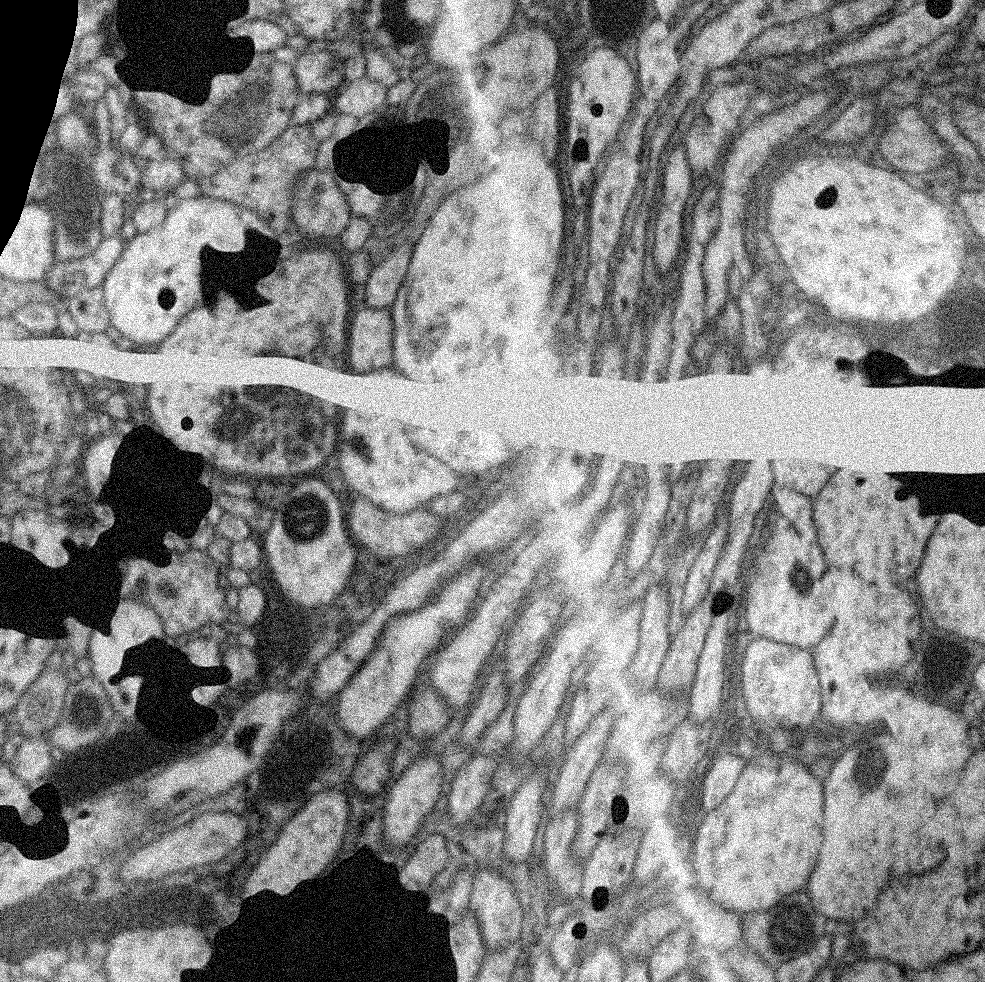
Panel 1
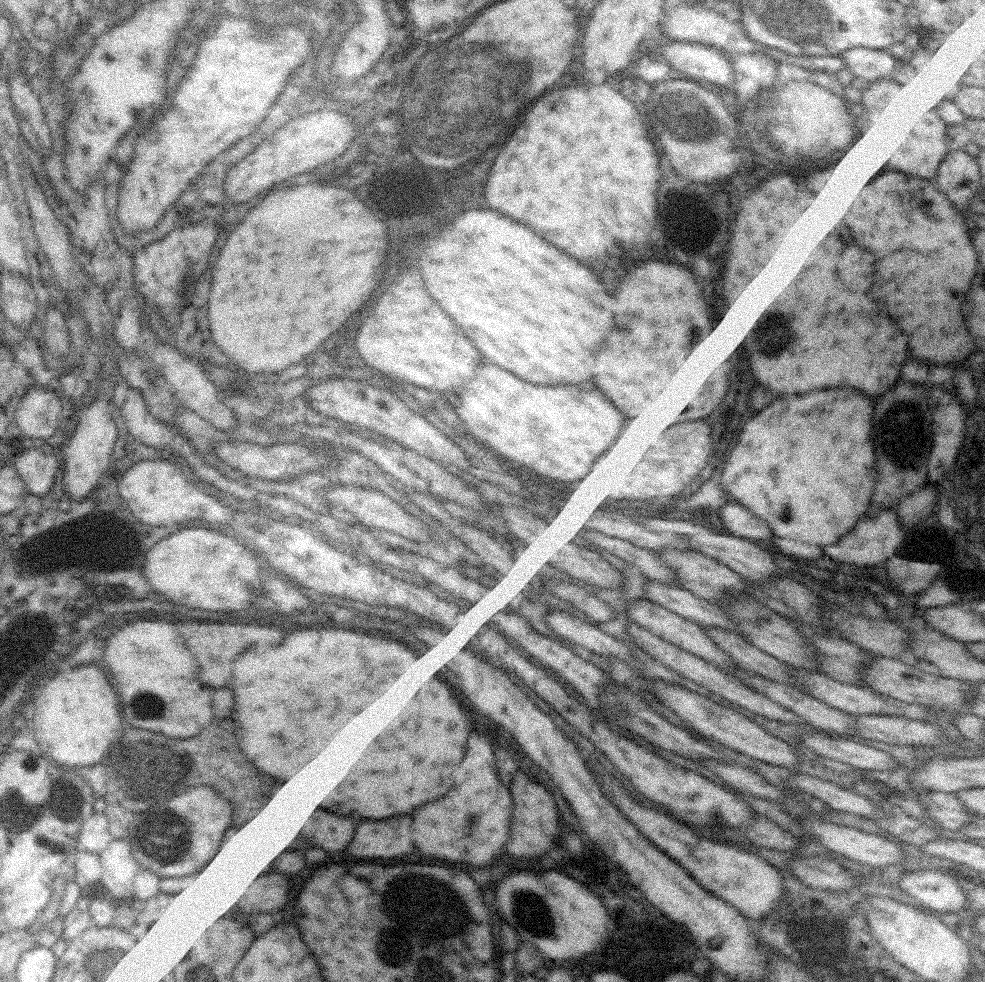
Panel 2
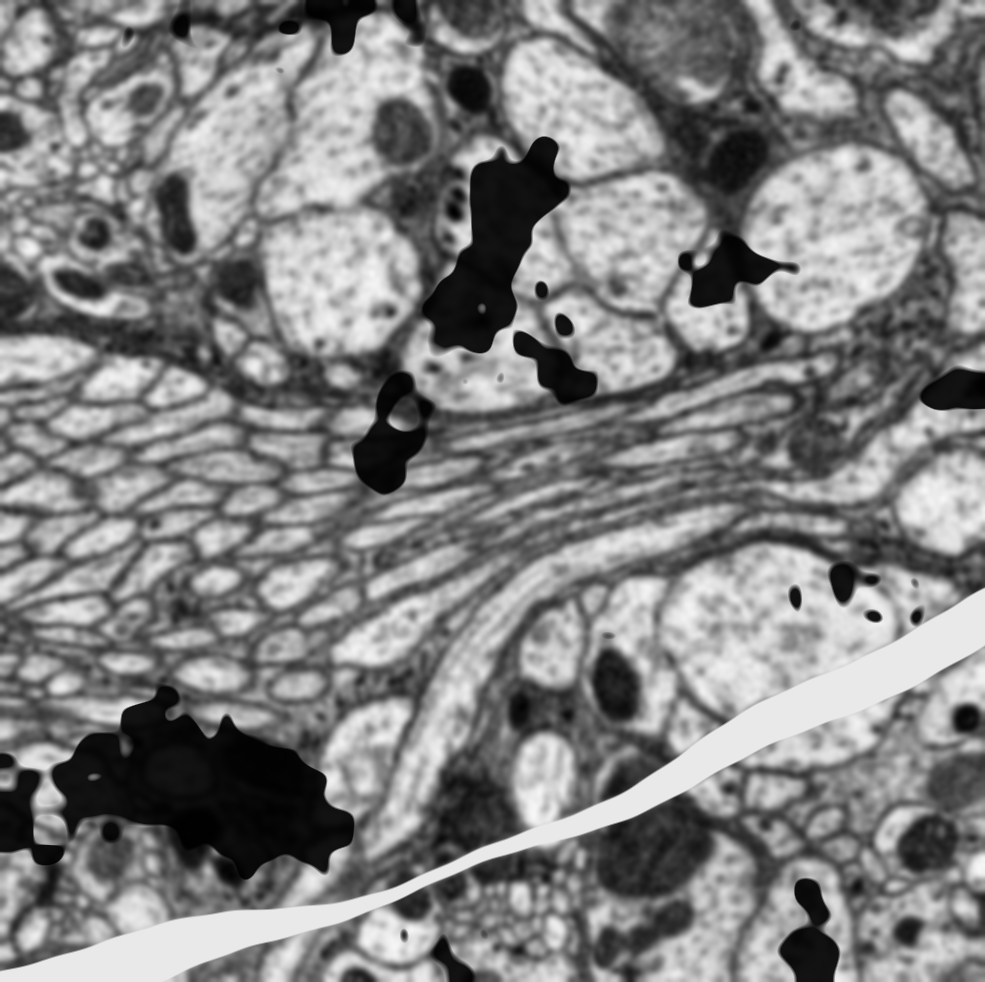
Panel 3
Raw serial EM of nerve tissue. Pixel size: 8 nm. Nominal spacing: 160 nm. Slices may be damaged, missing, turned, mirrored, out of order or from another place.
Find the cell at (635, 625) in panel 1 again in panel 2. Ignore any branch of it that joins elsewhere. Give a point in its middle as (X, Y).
(681, 633)

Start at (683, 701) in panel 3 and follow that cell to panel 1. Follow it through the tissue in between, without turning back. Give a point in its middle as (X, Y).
(370, 341)

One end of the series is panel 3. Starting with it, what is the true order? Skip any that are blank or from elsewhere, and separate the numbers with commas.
3, 2, 1

